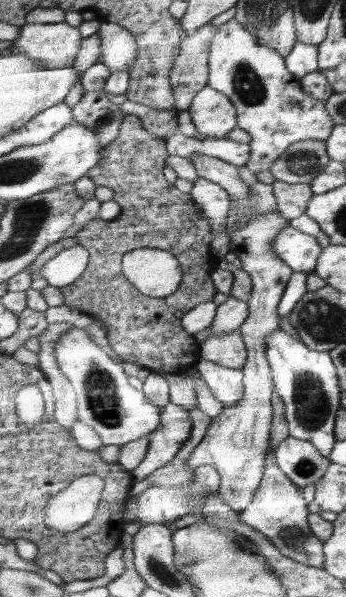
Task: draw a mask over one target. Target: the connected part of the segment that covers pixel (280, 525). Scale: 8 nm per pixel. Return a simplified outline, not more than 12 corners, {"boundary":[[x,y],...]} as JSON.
{"boundary":[[286,403],[275,421],[265,480],[241,512],[286,557],[326,567],[309,501],[277,460],[292,437]]}

